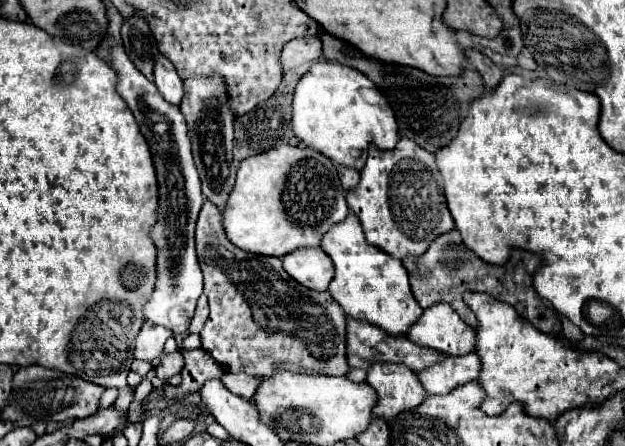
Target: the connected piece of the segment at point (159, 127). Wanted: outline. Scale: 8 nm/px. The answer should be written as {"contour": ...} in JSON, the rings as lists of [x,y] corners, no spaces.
{"contour":[[[116,43],[112,47],[110,65],[118,75],[116,91],[136,117],[136,123],[150,147],[158,179],[158,219],[150,229],[150,237],[158,251],[156,285],[152,297],[144,305],[144,319],[172,329],[174,335],[182,335],[184,331],[188,331],[196,301],[202,295],[202,271],[198,267],[194,251],[194,225],[204,203],[204,197],[200,193],[200,177],[186,133],[186,121],[180,109],[164,101],[156,85],[138,73],[138,69],[128,59],[122,43]]]}

